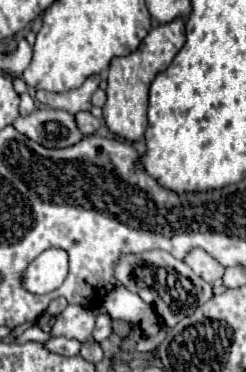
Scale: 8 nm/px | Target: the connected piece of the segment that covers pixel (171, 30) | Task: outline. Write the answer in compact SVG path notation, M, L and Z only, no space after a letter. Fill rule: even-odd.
M174 19L166 25L154 25L154 29L148 33L148 37L140 43L140 47L124 57L114 57L110 61L108 69L108 89L106 89L106 105L104 105L104 121L108 129L128 141L142 139L146 131L146 107L148 107L148 91L154 77L172 63L174 55L184 47L186 43L186 31L184 21Z

